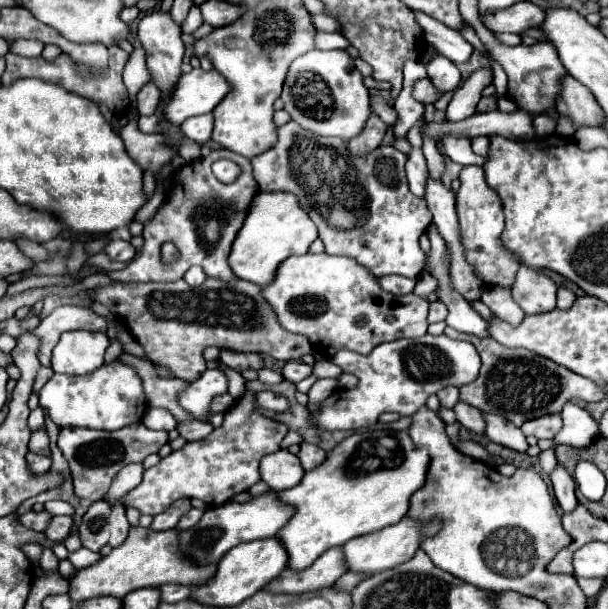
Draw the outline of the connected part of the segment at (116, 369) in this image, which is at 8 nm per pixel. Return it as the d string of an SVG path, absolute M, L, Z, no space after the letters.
M119 361L103 365L101 369L87 373L85 377L69 377L55 373L39 391L39 403L57 427L67 425L117 431L125 425L141 421L145 413L145 393L141 379L133 369L121 365Z

